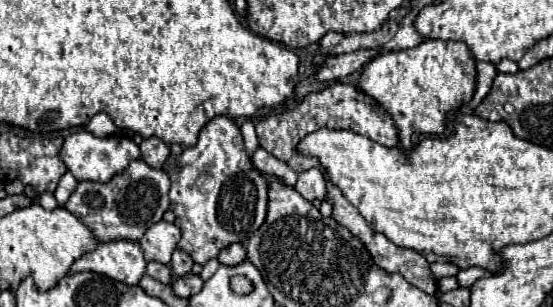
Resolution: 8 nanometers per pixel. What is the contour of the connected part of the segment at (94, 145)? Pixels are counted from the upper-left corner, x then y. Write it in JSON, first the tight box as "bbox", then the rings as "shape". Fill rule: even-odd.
{"bbox":[60,130,140,182],"shape":[[[78,130],[70,134],[64,140],[64,146],[60,150],[60,158],[68,166],[68,170],[74,174],[76,180],[92,180],[92,182],[108,182],[116,172],[122,172],[132,160],[140,158],[140,150],[134,144],[134,140],[126,136],[108,136],[98,138],[86,130]]]}

